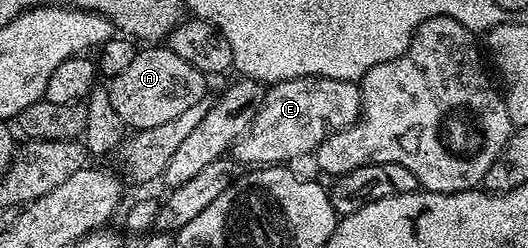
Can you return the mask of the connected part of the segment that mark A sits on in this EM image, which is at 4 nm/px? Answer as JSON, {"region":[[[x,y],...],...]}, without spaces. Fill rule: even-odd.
{"region":[[[160,44],[137,49],[134,60],[118,76],[110,80],[108,95],[110,104],[114,104],[118,116],[122,116],[125,127],[133,131],[146,128],[158,128],[174,116],[182,116],[186,108],[194,108],[201,102],[208,91],[209,79],[194,64],[186,64],[182,56]]]}

